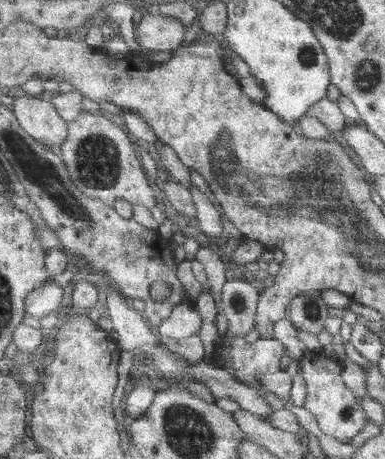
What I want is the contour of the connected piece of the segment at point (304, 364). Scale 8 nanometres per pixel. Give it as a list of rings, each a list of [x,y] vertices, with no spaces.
[[[310,351],[300,360],[301,374],[307,382],[307,399],[304,407],[316,418],[322,432],[342,442],[352,442],[354,436],[358,436],[366,426],[367,416],[361,398],[346,386],[342,374],[322,368],[322,358],[318,355]]]

